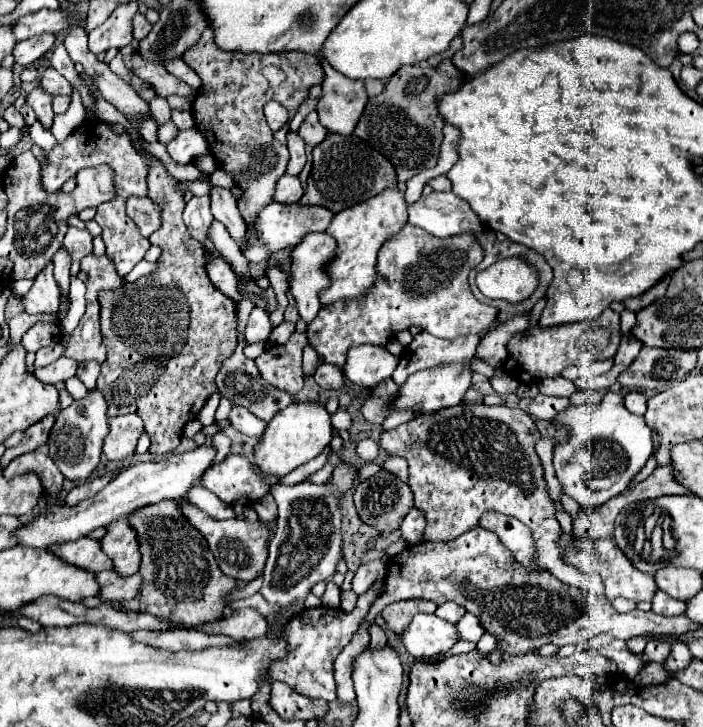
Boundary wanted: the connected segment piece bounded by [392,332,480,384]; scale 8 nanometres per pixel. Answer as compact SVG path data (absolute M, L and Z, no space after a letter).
M420 332L414 336L412 344L404 348L400 364L392 374L392 380L396 384L404 384L406 378L418 370L468 360L468 358L476 356L478 342L480 342L480 338L472 336L472 334L458 336L454 340L444 340L444 338L436 338L428 332Z

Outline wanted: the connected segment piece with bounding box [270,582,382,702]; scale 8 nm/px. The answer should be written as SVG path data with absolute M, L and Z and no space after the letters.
M376 582L368 592L358 596L356 608L348 614L340 608L332 610L326 606L318 606L312 610L298 612L286 630L284 640L290 646L290 654L284 660L278 660L270 670L270 680L286 682L292 690L300 692L308 698L324 698L324 700L336 700L336 682L334 682L334 660L344 650L346 644L350 644L354 632L360 628L364 616L368 614L370 604L380 596L382 582Z

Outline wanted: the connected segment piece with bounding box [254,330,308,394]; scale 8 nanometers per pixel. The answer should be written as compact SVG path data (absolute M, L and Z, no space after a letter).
M294 332L286 344L270 346L254 362L264 380L280 390L298 394L304 386L302 380L302 350L308 344L304 332Z

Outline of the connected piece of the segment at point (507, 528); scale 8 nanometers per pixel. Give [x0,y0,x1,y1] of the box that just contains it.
[480,512,540,570]

